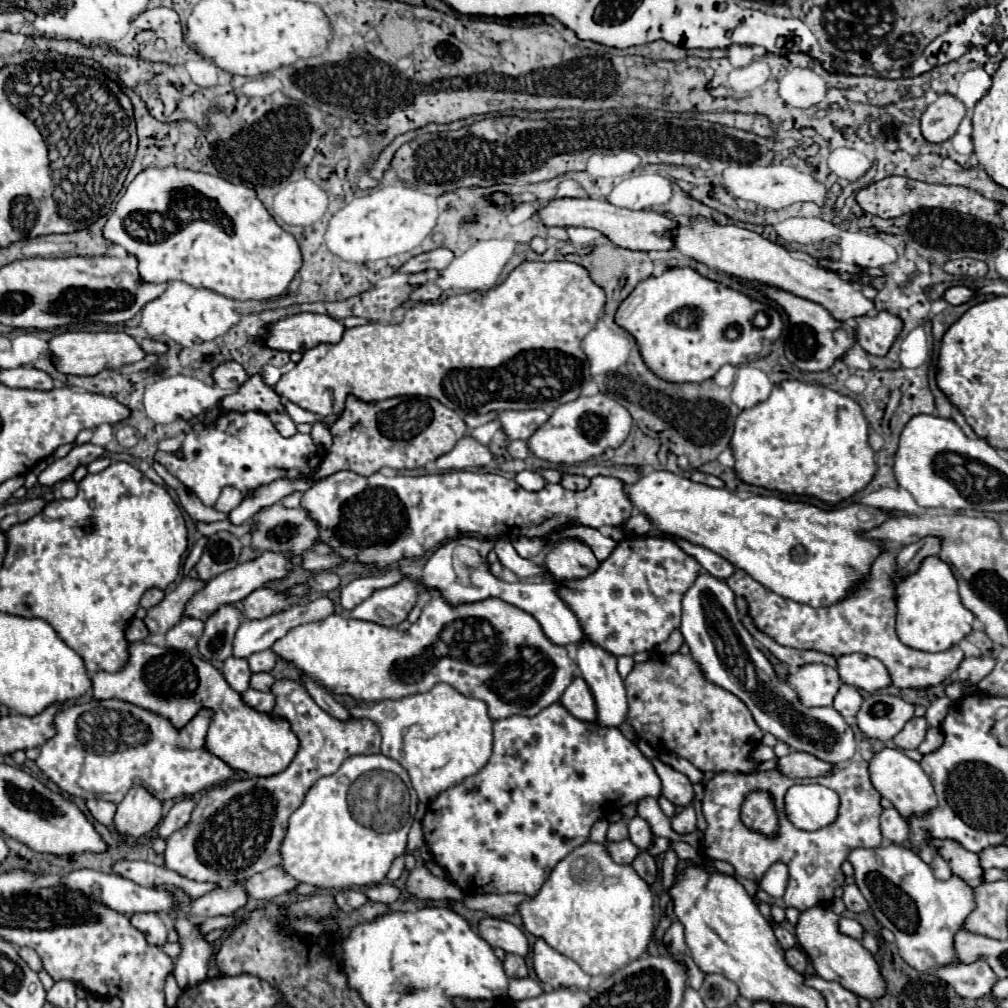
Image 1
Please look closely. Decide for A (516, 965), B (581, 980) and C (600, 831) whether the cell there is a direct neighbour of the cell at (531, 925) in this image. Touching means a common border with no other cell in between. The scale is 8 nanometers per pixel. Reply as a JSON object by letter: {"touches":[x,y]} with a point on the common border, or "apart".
{"A":"apart","B":{"touches":[565,955]},"C":{"touches":[596,842]}}

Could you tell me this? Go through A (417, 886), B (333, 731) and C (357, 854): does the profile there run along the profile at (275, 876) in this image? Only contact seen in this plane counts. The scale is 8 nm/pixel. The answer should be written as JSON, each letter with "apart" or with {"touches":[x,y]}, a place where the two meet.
{"A":"apart","B":{"touches":[257,873]},"C":{"touches":[288,874]}}

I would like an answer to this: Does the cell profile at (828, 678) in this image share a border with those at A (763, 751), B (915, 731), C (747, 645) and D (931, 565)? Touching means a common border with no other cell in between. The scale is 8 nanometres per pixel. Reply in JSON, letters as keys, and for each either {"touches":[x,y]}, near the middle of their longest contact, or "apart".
{"A":"apart","B":"apart","C":{"touches":[801,700]},"D":"apart"}

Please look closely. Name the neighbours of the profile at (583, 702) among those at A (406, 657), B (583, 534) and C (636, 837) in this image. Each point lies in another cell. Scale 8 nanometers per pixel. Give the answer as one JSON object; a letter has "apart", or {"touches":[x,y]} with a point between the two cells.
{"A":{"touches":[567,687]},"B":"apart","C":"apart"}

